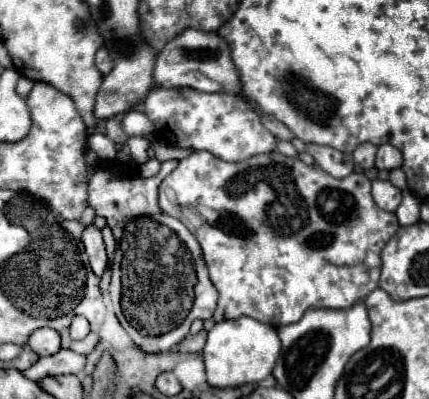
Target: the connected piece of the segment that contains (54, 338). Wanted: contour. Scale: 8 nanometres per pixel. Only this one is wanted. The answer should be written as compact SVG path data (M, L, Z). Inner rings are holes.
M38 328L32 332L28 338L28 346L38 354L38 356L50 356L60 350L60 336L52 328Z

